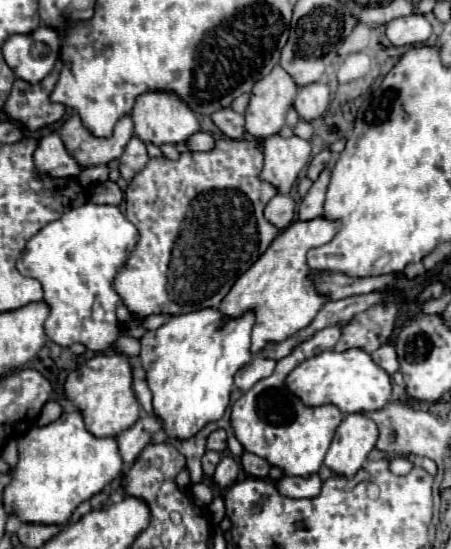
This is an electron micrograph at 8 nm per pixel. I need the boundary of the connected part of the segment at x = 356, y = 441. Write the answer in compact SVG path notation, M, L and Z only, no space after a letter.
M362 413L346 415L334 433L324 465L342 477L352 477L366 463L378 439L378 427Z

